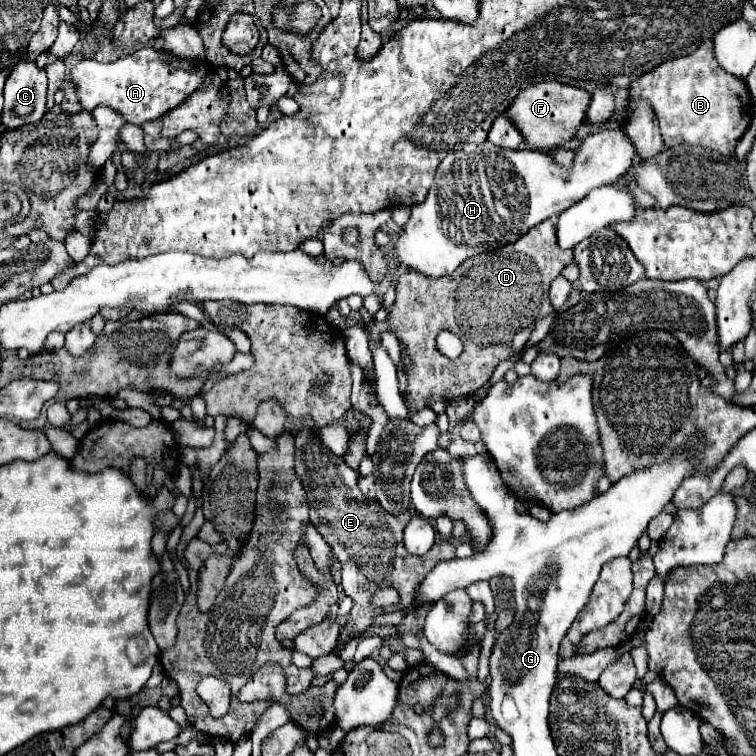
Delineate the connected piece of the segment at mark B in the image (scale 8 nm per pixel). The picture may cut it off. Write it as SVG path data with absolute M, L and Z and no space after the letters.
M712 40L702 42L694 54L674 58L674 62L664 62L656 70L634 80L628 96L650 100L666 146L688 142L718 150L720 154L732 154L752 122L752 100L748 88L740 78L732 78L718 66Z

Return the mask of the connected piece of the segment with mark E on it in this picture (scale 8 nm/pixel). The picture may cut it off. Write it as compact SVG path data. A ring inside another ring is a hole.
M300 430L296 436L296 474L304 484L308 506L310 506L310 522L322 534L322 538L330 544L332 554L340 560L342 566L342 588L344 594L352 598L354 606L348 614L348 622L352 624L352 632L344 638L338 648L342 650L352 638L366 632L376 618L370 608L370 596L376 588L394 586L401 597L403 608L416 605L416 590L426 574L442 560L456 558L454 544L446 538L438 540L430 552L424 556L410 554L402 544L402 528L408 524L406 516L392 516L386 512L376 500L370 500L356 486L358 472L346 466L342 458L336 458L328 448L322 446L314 430Z

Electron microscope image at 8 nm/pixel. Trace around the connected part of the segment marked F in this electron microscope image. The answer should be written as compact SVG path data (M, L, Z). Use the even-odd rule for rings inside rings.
M556 80L538 82L518 92L506 114L514 120L514 124L524 134L526 142L538 150L554 150L558 146L568 144L586 118L586 106L590 104L590 94L582 88L560 84Z

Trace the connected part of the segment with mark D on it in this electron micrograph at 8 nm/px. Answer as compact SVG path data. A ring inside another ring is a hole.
M546 220L518 242L502 246L502 250L468 258L454 274L426 278L426 274L414 270L404 272L398 278L394 310L384 322L372 320L368 334L374 342L380 342L382 332L392 332L404 344L408 358L406 404L410 410L418 412L428 408L430 398L450 402L452 398L472 396L482 388L502 360L524 348L536 322L554 312L548 300L548 288L570 262L572 250L558 248L554 220ZM442 330L456 334L464 344L456 360L446 358L434 348L434 338Z

